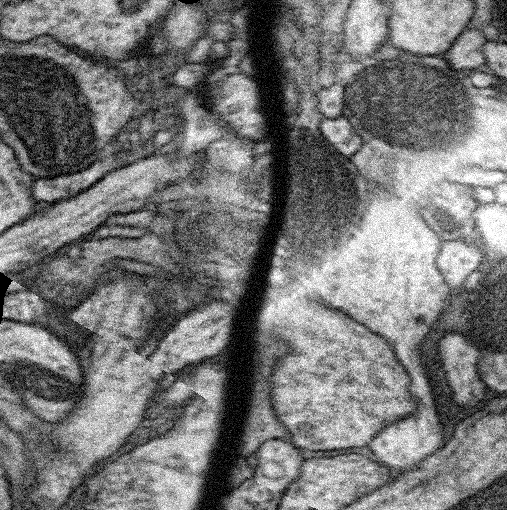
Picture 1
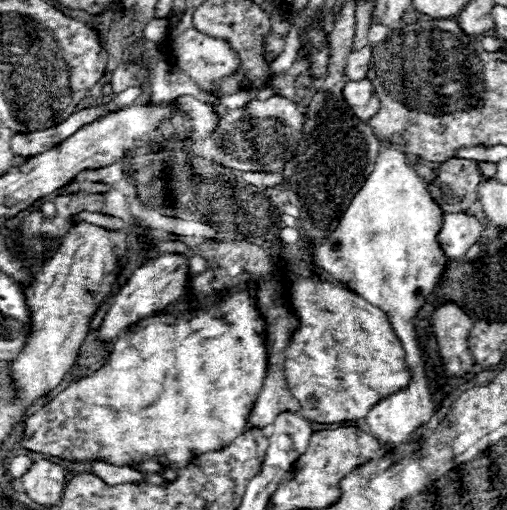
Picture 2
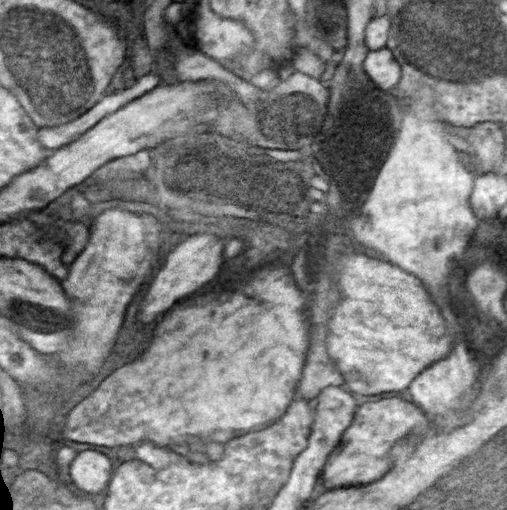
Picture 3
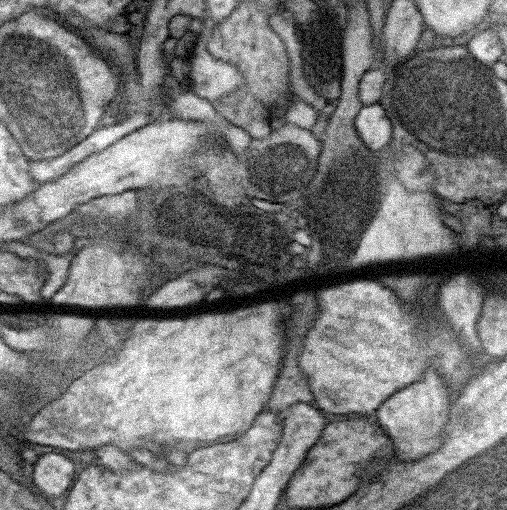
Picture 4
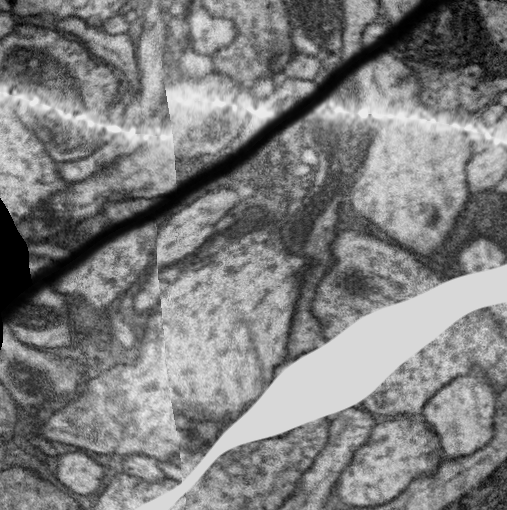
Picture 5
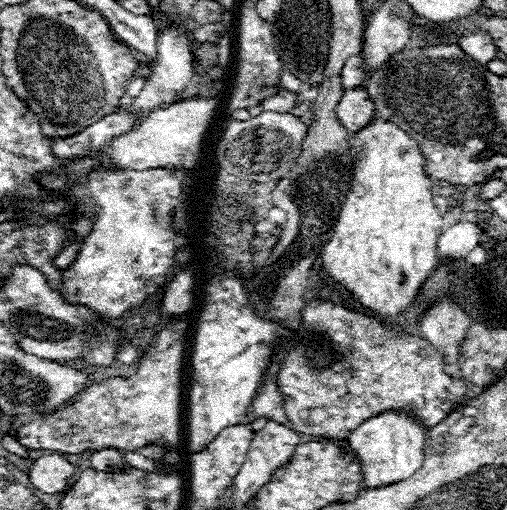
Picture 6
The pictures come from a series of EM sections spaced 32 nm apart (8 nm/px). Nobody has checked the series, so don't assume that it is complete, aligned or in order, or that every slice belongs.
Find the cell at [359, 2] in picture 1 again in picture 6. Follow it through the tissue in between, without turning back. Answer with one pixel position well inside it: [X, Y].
[388, 35]

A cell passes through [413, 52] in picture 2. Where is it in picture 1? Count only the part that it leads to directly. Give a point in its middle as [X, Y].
[423, 124]

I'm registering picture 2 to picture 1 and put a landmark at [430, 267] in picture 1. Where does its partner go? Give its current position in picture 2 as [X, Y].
[431, 240]

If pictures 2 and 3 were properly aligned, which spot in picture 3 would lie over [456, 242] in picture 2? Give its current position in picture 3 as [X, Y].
[487, 206]

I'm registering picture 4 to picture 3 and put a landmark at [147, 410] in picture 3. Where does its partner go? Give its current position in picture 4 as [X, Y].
[114, 416]

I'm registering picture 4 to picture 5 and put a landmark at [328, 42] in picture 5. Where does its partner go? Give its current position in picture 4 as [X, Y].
[327, 91]

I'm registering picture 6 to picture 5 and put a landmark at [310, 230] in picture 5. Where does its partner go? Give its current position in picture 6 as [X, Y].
[276, 293]

